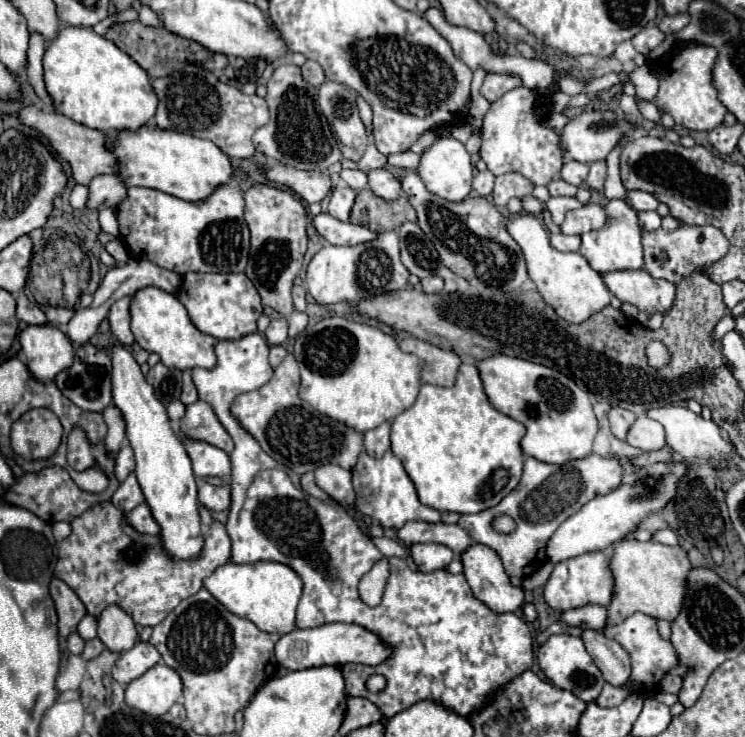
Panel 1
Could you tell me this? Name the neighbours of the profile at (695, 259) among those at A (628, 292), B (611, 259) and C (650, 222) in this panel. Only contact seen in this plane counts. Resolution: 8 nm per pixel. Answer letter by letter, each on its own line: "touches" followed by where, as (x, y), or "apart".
A: touches (658, 277)
B: touches (642, 248)
C: touches (651, 230)

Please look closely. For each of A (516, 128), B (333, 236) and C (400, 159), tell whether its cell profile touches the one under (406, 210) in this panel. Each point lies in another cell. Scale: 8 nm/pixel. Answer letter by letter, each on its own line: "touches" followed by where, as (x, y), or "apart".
A: apart
B: touches (364, 226)
C: apart

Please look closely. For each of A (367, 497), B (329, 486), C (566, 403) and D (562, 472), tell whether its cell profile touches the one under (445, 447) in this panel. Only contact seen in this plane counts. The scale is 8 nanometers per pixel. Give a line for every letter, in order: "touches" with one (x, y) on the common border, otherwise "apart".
A: touches (413, 483)
B: apart
C: touches (499, 410)
D: touches (503, 498)

